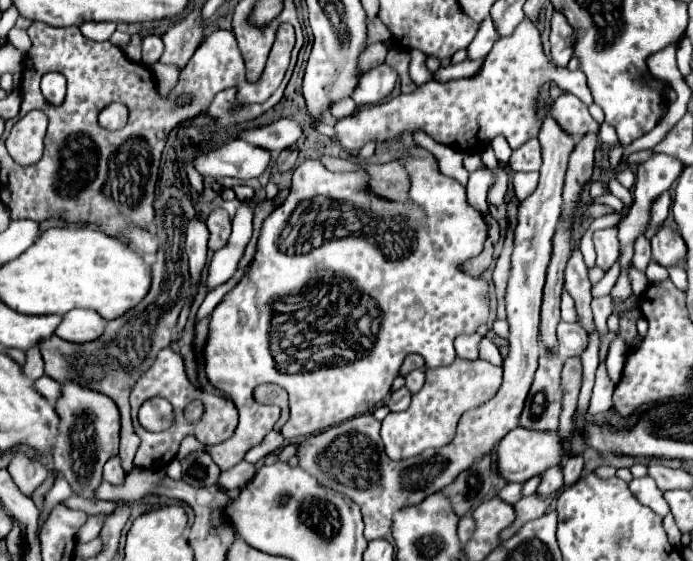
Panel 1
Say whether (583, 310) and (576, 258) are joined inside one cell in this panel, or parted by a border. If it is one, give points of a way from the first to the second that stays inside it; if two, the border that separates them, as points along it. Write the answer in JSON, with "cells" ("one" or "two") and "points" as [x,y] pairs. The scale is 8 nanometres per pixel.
{"cells":"one","points":[[569,271]]}

